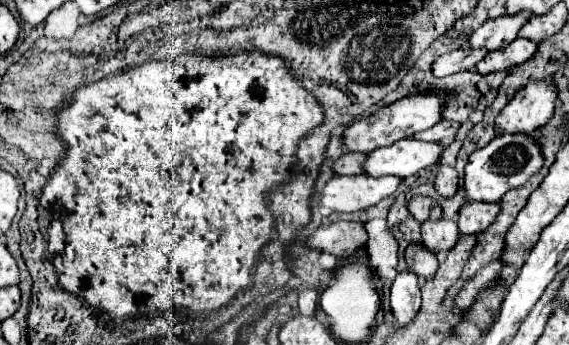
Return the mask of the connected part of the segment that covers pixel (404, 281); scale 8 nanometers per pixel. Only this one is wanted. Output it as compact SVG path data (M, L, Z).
M401 270L391 284L391 308L401 326L409 324L421 306L421 292L417 284L417 274L411 270Z

